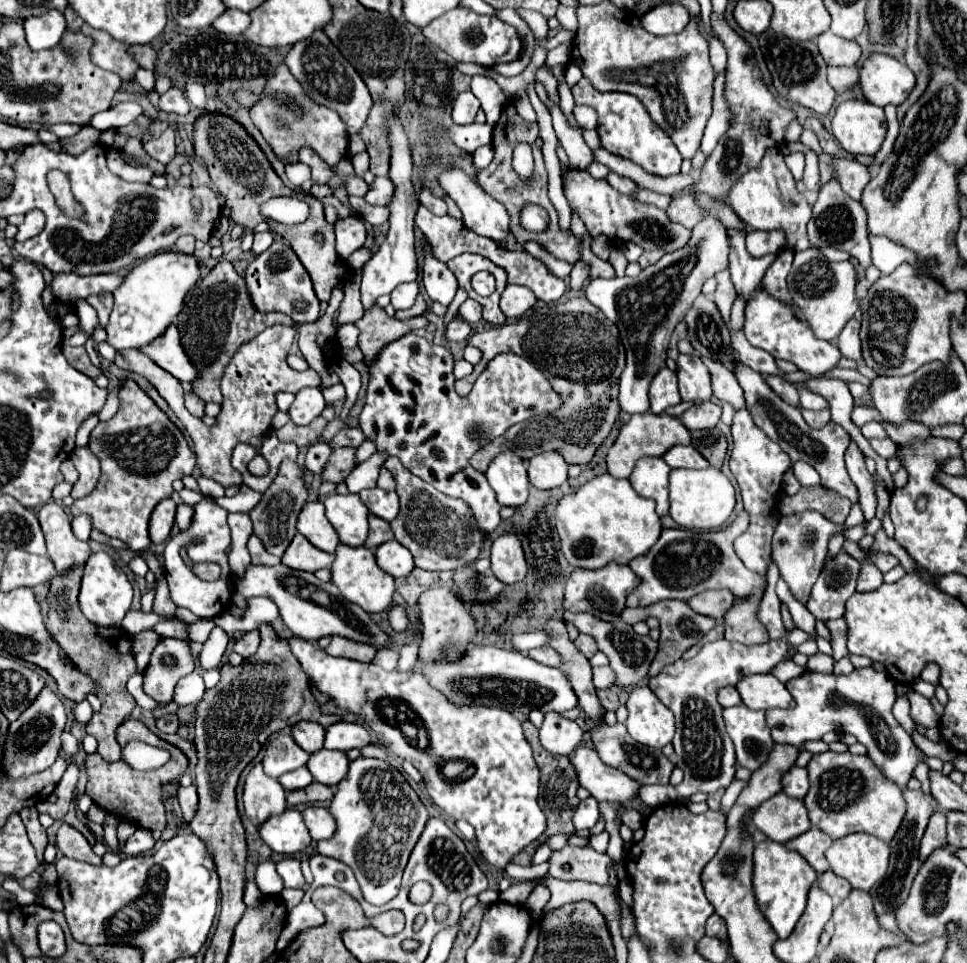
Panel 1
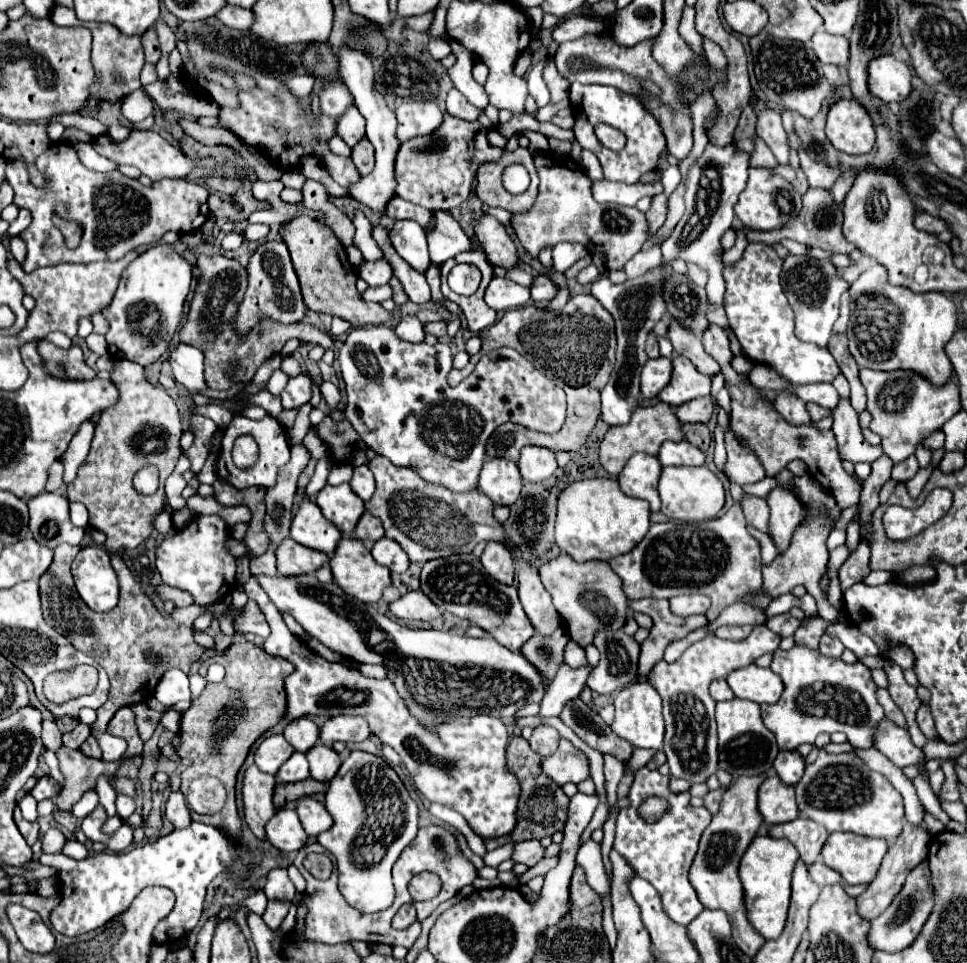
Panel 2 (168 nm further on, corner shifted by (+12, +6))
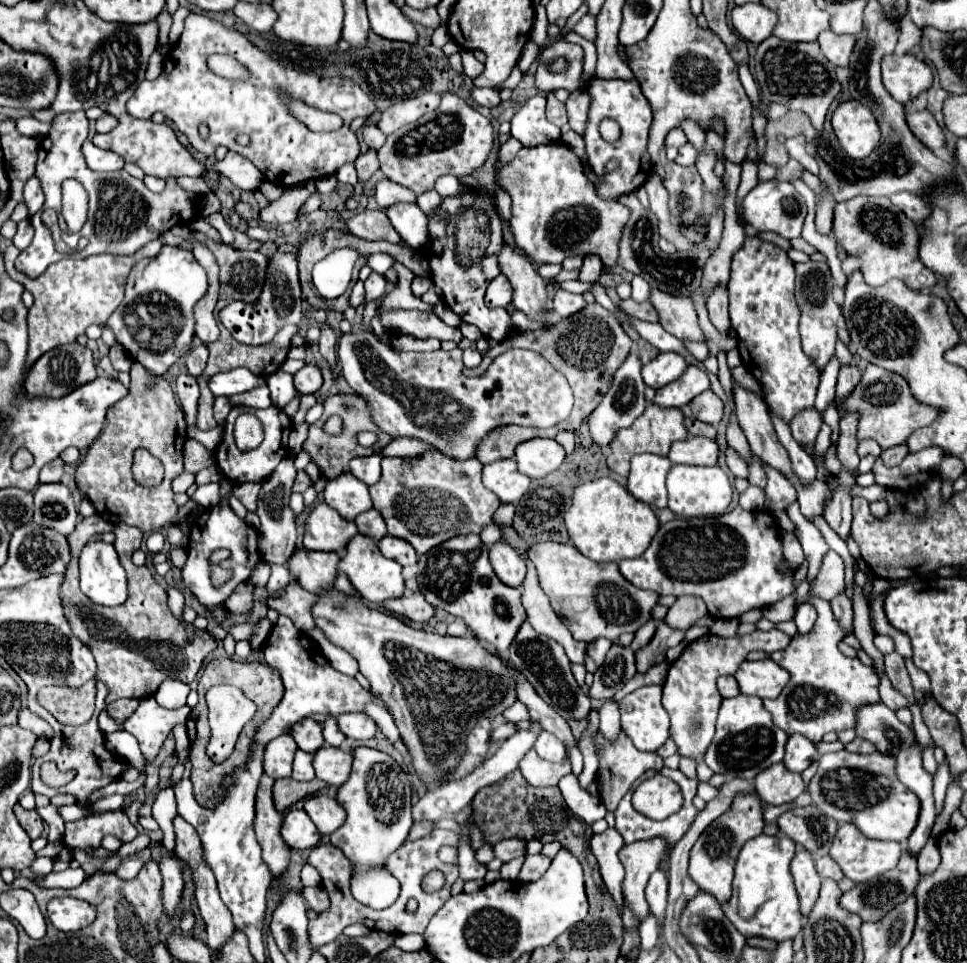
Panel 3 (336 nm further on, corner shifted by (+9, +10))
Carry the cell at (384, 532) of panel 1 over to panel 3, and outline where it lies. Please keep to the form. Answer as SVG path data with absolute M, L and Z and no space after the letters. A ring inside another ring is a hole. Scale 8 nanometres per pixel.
M376 509L364 511L354 519L354 523L362 535L372 537L374 541L380 541L386 535L386 523L382 521L382 515Z

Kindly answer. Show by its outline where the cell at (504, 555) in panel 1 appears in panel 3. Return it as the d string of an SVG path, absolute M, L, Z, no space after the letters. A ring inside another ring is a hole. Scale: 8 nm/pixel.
M498 541L490 547L490 563L498 575L498 579L508 585L508 587L520 587L526 575L526 563L518 555L518 551L504 543Z

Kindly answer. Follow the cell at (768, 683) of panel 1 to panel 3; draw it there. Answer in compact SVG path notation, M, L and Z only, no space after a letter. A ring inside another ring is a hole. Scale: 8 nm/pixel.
M770 657L760 661L744 661L734 677L744 695L756 695L760 699L778 697L790 681L790 673Z

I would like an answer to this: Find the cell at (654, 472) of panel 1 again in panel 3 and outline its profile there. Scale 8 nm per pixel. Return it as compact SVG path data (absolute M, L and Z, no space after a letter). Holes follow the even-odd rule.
M648 453L634 457L628 477L628 491L650 507L666 507L666 475L670 467L672 463L668 457Z

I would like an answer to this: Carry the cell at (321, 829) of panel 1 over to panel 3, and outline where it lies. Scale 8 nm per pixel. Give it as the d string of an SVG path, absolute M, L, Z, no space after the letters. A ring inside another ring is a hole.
M326 795L308 797L304 801L304 811L310 815L322 835L334 833L346 821L346 811L342 809L342 805L338 805L336 799L330 799Z

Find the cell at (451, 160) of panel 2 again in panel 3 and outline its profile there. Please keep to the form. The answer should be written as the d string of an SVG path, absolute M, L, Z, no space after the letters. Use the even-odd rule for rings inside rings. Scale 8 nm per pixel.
M444 93L438 109L388 135L384 147L378 149L378 161L388 179L420 195L430 191L442 175L470 175L486 161L492 151L492 139L492 125L478 109L454 93Z

